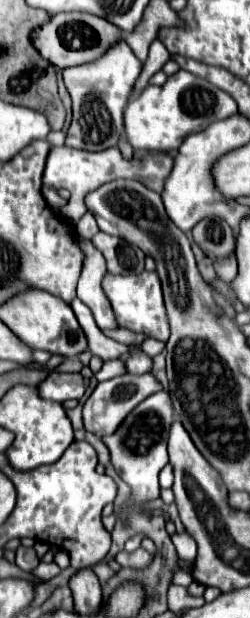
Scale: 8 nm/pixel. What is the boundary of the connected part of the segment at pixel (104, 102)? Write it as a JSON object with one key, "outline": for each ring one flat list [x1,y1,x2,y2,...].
{"outline":[[126,41,116,43,106,55,88,65,70,67,62,71,66,89,72,97,72,113,74,113,72,125,66,135,66,145,86,151,100,151,106,149,106,145,112,147,110,143,102,141,100,131,122,131,122,111,128,105,128,99,132,95,140,71,142,63,136,59]]}

